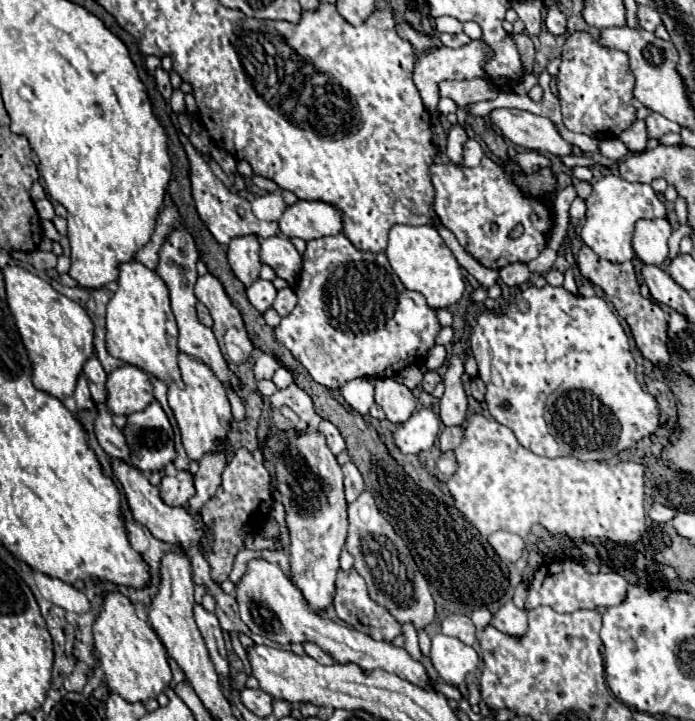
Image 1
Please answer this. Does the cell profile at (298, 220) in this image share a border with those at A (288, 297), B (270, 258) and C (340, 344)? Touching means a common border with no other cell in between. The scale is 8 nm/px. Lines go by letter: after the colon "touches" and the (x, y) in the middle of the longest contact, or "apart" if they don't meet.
A: apart
B: touches (284, 235)
C: touches (324, 236)

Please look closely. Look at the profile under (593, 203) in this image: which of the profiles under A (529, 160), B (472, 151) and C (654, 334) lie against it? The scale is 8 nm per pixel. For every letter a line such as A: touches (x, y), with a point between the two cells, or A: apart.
A: apart
B: apart
C: touches (604, 257)

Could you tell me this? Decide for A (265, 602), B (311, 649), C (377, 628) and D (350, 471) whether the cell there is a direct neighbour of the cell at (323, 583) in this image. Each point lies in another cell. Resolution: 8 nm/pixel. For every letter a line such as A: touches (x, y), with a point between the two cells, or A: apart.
A: touches (303, 597)
B: apart
C: touches (335, 589)
D: touches (343, 484)

